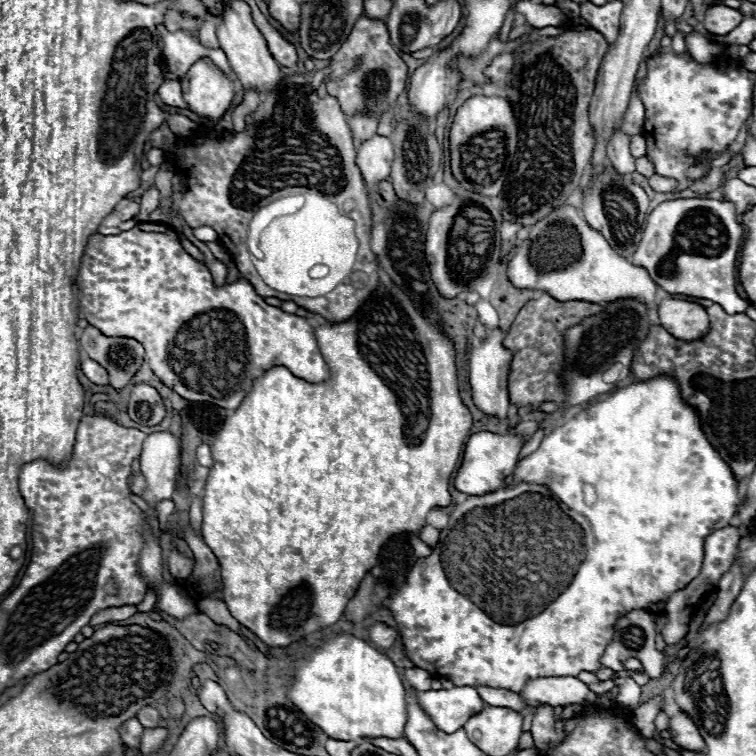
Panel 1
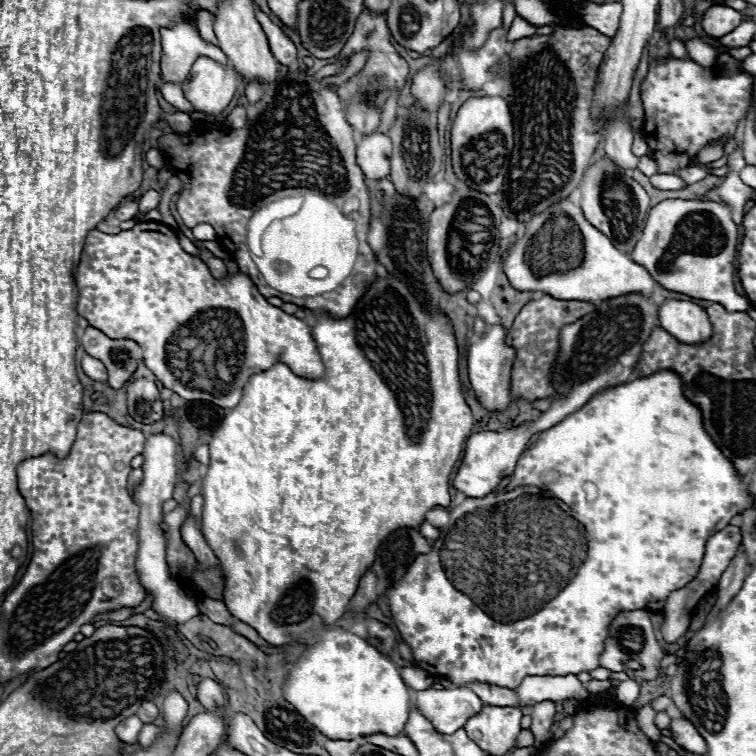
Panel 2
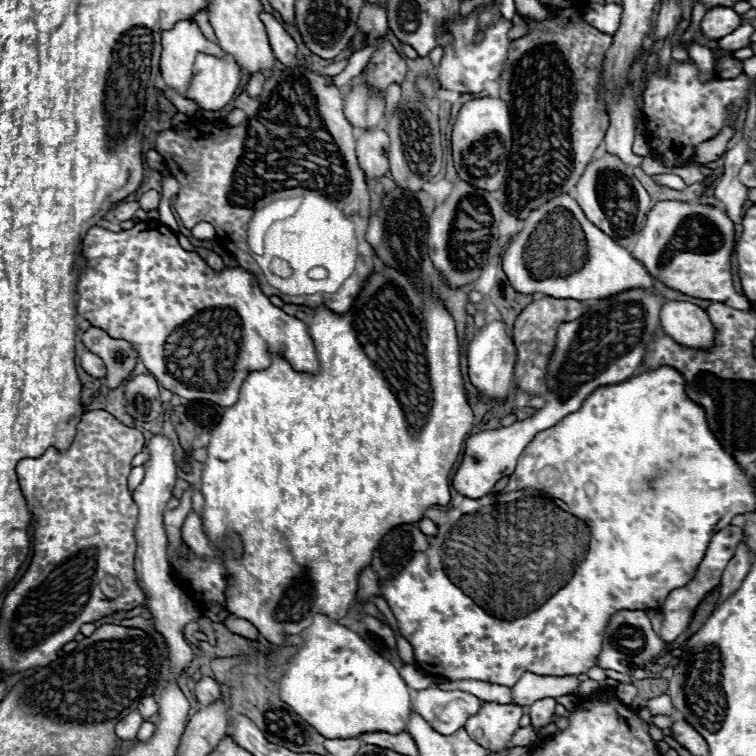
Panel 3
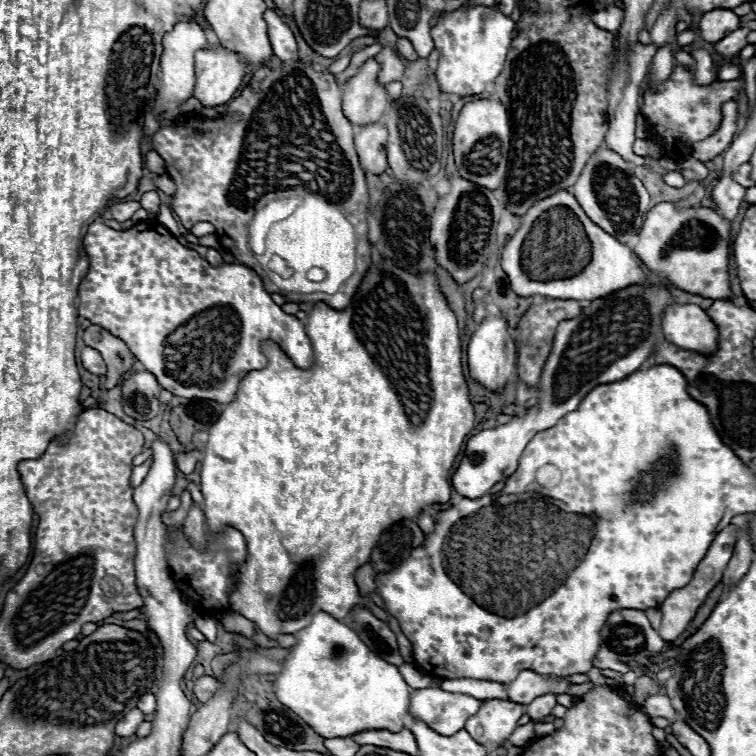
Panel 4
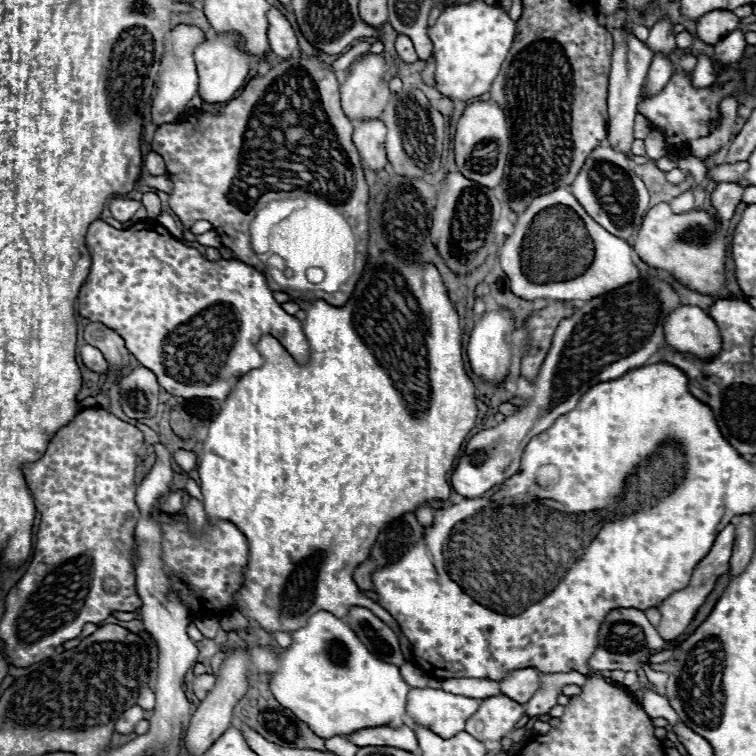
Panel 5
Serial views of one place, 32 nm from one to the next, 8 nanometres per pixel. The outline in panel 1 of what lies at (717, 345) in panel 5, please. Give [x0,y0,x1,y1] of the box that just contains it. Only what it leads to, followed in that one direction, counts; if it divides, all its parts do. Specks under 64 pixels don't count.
[658,298,710,340]

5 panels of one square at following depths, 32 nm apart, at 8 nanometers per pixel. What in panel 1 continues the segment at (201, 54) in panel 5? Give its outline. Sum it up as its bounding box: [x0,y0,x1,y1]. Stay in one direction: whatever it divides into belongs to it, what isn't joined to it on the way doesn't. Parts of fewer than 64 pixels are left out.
[182,60,232,122]

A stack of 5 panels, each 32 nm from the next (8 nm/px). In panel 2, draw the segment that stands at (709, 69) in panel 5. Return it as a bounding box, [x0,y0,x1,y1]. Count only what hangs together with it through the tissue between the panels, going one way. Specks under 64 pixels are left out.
[684,36,720,68]

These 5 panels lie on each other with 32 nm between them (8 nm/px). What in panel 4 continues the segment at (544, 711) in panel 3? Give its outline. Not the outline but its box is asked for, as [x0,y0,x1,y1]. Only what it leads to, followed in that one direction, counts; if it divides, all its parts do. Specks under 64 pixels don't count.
[528,694,556,724]

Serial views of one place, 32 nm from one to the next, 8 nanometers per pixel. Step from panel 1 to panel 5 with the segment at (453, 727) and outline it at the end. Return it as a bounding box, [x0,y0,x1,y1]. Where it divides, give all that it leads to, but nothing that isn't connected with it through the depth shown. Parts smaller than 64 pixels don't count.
[408,688,480,738]

